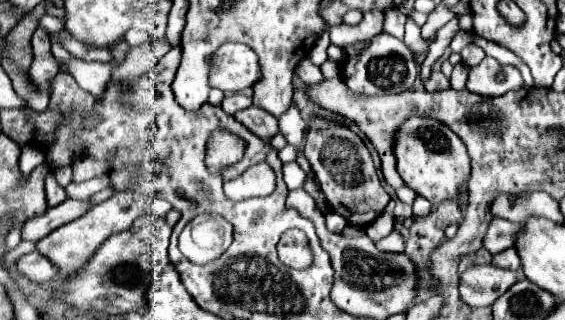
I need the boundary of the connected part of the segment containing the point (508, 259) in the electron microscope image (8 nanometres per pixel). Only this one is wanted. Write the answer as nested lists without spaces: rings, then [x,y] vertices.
[[[510,247],[498,255],[492,257],[492,265],[496,267],[504,267],[504,269],[512,269],[512,271],[518,271],[520,269],[520,255],[518,255],[518,249],[516,247]]]

